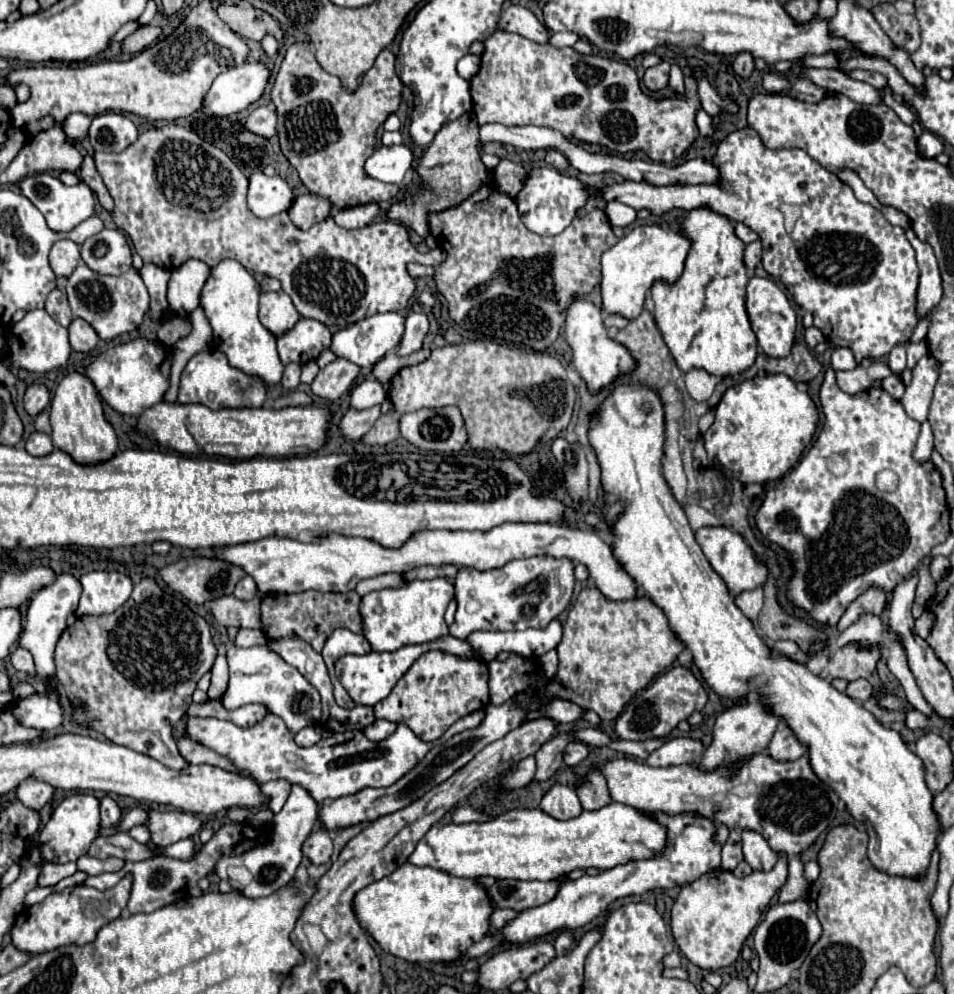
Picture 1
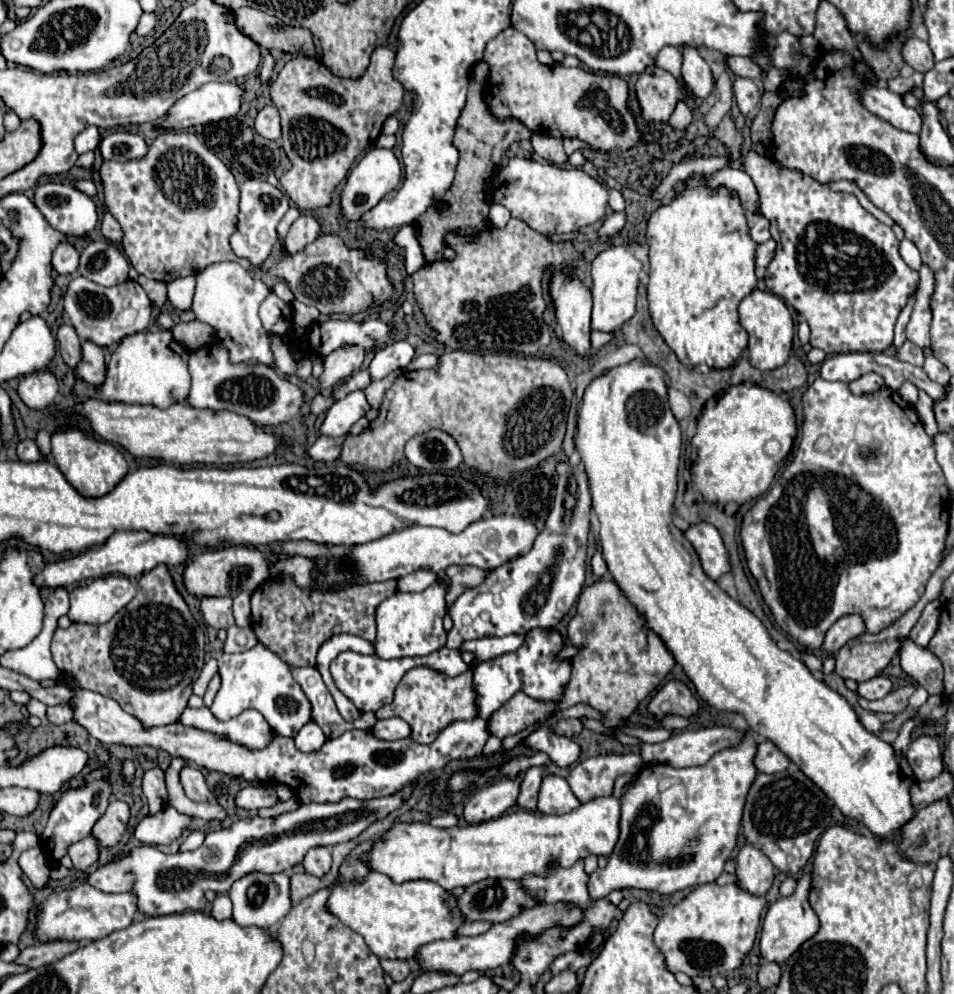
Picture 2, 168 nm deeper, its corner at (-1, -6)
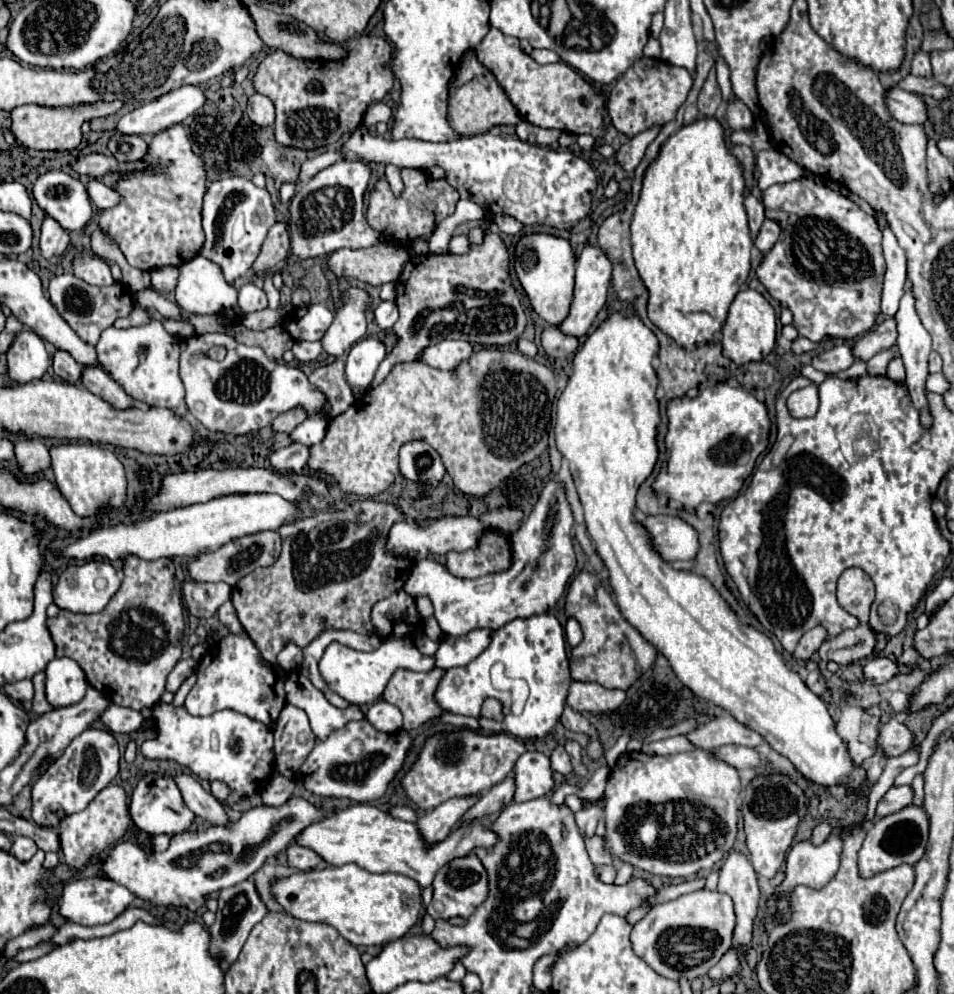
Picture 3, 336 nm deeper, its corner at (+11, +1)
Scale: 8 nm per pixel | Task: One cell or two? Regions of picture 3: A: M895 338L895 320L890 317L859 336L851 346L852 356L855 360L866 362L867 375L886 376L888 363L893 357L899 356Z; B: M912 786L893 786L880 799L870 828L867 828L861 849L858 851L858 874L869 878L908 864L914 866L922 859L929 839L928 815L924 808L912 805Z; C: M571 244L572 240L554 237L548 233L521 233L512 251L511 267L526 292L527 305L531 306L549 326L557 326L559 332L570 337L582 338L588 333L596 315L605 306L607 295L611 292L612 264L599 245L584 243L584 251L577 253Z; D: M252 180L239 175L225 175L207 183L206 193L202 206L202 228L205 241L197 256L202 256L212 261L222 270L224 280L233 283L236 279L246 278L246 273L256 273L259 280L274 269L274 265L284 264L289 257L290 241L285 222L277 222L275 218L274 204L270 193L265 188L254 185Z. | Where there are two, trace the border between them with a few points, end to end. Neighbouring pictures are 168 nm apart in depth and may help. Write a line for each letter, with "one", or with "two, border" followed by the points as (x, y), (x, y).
A: two, border (894, 346), (892, 345), (885, 350), (877, 352), (866, 362)
B: two, border (910, 804), (895, 812), (881, 816), (874, 821)
C: two, border (577, 253), (574, 260), (574, 283), (569, 310), (557, 325)
D: two, border (277, 222), (265, 234), (260, 250), (251, 264), (251, 272)

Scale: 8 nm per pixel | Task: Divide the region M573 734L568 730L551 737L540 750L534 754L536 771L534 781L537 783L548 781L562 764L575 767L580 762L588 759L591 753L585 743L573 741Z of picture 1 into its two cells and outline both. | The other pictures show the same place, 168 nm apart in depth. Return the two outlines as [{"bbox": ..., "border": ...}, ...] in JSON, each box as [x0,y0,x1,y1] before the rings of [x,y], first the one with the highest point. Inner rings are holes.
[{"bbox":[534,730,573,783],"border":[[[568,730],[551,737],[540,750],[534,754],[536,759],[536,771],[534,781],[537,783],[548,781],[563,764],[561,757],[564,748],[573,741],[573,734]]]},{"bbox":[561,741,591,767],"border":[[[572,741],[567,744],[566,748],[564,748],[561,757],[564,765],[567,767],[575,767],[583,760],[588,759],[590,753],[591,748],[585,743]]]}]

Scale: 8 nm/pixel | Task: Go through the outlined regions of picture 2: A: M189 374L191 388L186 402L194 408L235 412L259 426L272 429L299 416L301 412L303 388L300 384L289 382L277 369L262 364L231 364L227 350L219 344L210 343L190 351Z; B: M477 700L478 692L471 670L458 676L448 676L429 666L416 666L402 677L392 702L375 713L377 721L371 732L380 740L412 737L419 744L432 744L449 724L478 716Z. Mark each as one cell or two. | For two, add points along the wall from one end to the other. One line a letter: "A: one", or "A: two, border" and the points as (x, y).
A: one
B: two, border (377, 720), (392, 716), (400, 717), (409, 726), (411, 736)

